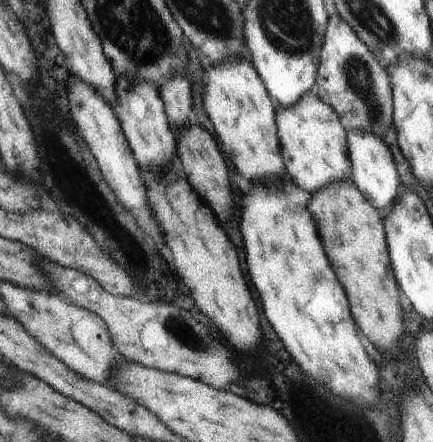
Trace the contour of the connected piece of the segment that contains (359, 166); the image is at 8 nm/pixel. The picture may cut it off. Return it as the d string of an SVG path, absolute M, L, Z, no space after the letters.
M350 130L348 132L348 147L351 155L353 184L362 192L371 204L382 213L388 213L392 205L396 205L398 195L398 171L394 167L390 149L374 132L368 130Z

